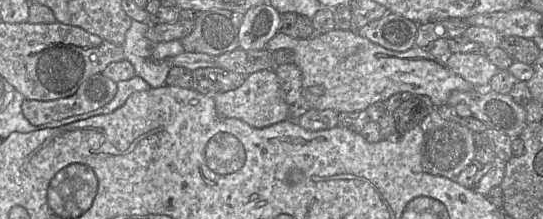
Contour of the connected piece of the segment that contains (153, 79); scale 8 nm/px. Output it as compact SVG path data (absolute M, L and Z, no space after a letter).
M132 20L122 49L125 59L134 66L135 75L144 79L151 88L159 88L166 85L172 66L167 60L156 60L150 54L150 48L156 46L146 37L150 28L151 24L149 22Z

